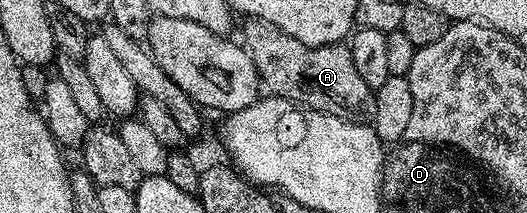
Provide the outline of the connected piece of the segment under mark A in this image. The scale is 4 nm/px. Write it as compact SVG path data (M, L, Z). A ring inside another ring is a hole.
M254 20L244 21L241 32L245 35L243 47L249 57L255 62L258 76L263 78L263 84L272 95L281 96L284 100L292 100L294 104L309 112L326 112L340 120L352 124L369 124L375 114L375 89L363 82L359 70L355 70L355 58L351 58L348 43L328 44L327 46L307 46L299 42L299 38L291 38L291 34L283 34L279 26L271 26L271 22Z

